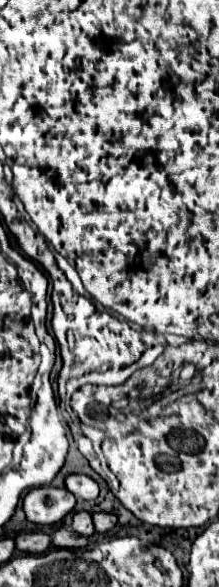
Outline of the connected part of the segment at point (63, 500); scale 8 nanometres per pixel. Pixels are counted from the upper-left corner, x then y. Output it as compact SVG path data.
M43 487L43 489L31 489L23 499L23 509L29 521L51 525L61 521L67 513L73 511L77 499L67 489L55 489L55 487Z

